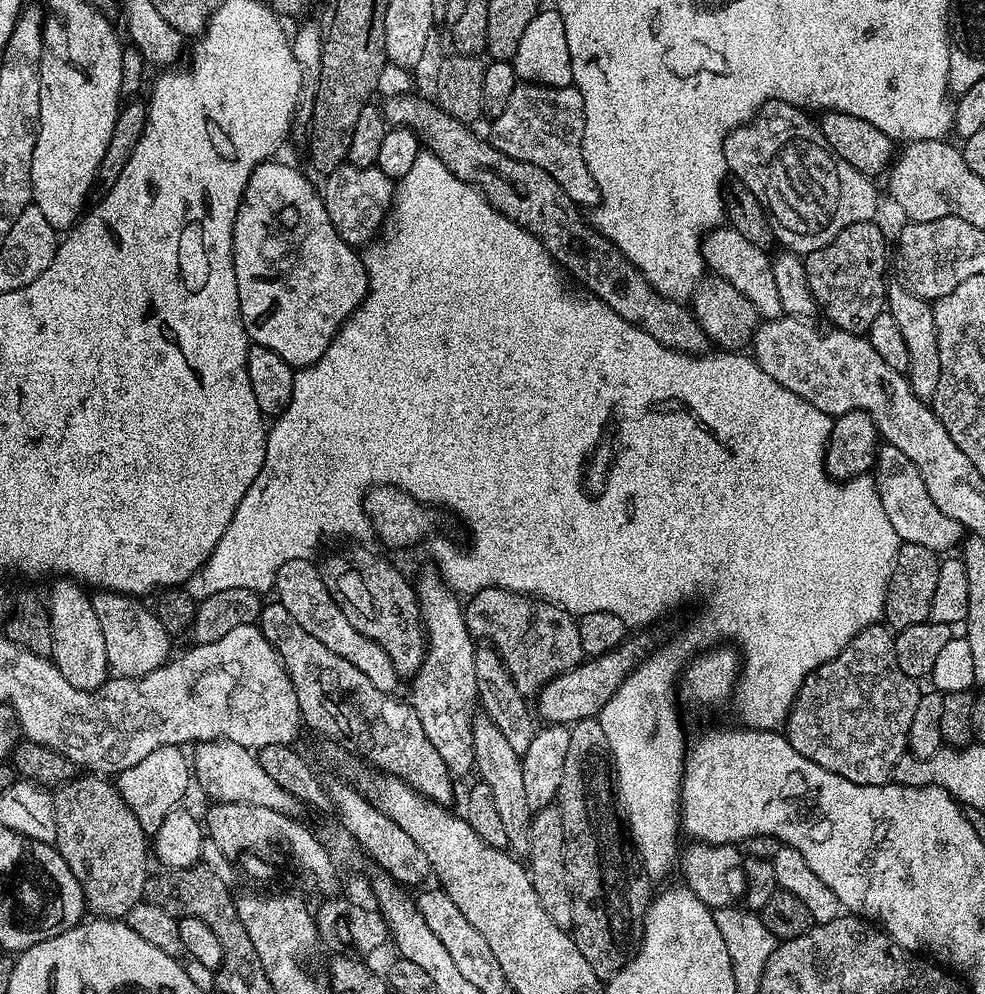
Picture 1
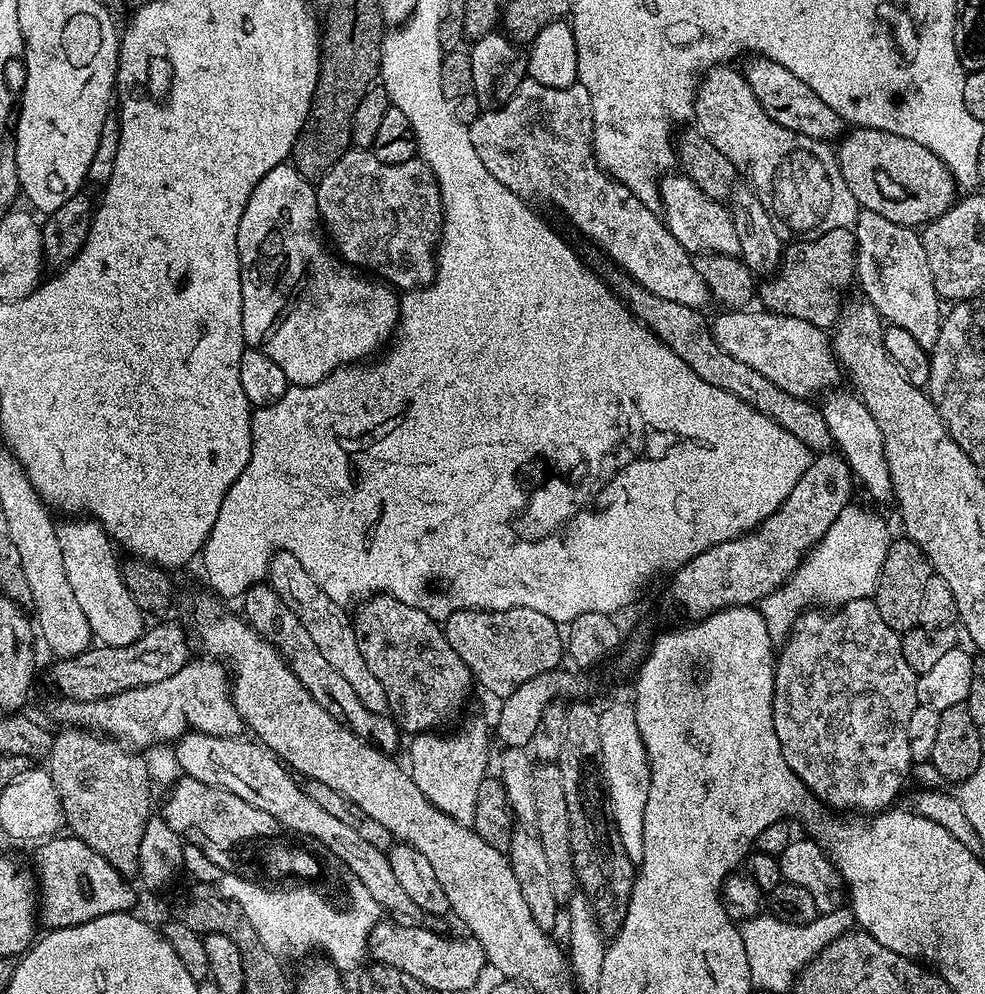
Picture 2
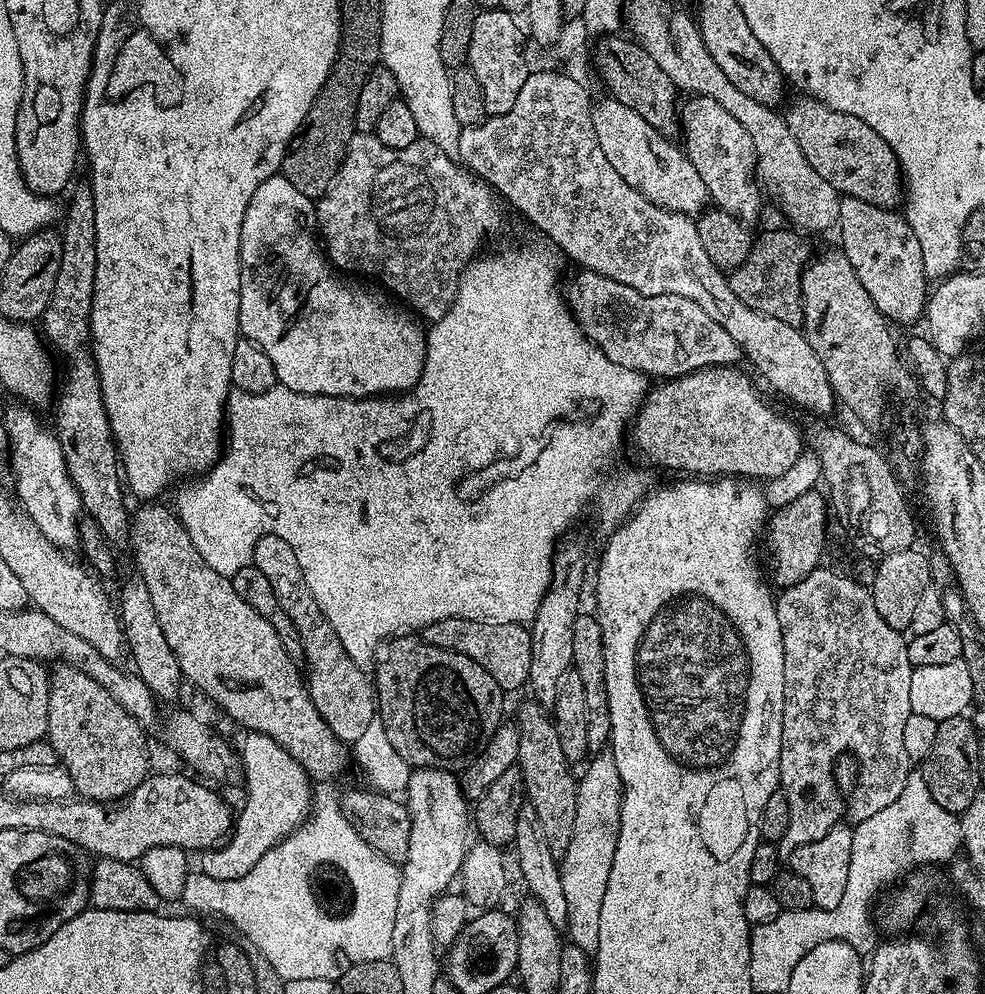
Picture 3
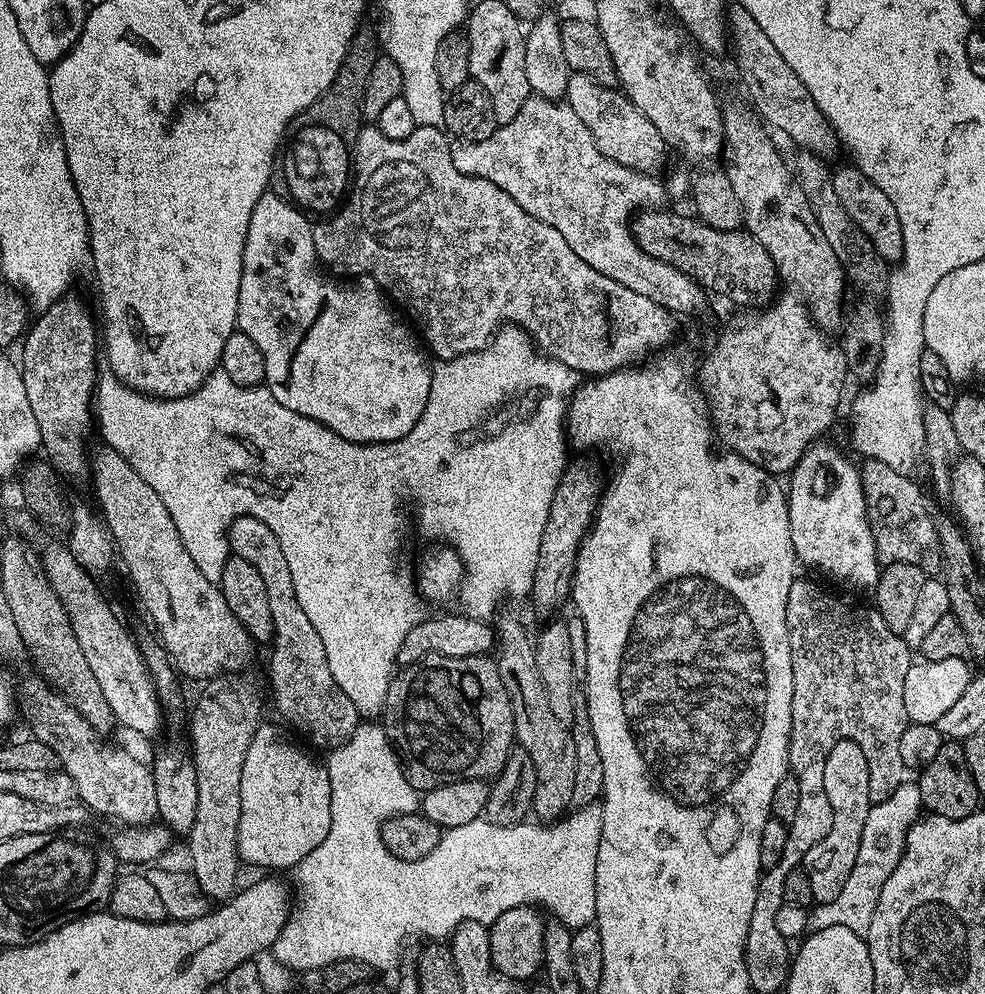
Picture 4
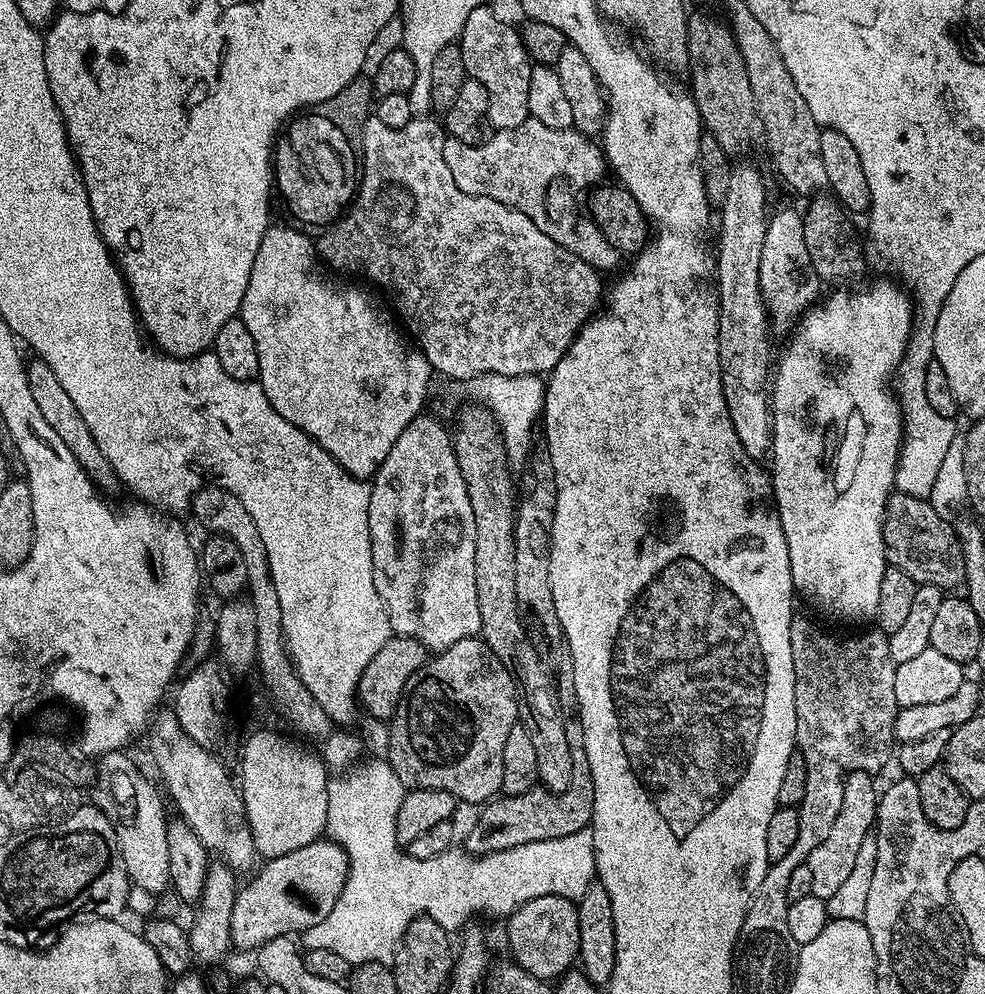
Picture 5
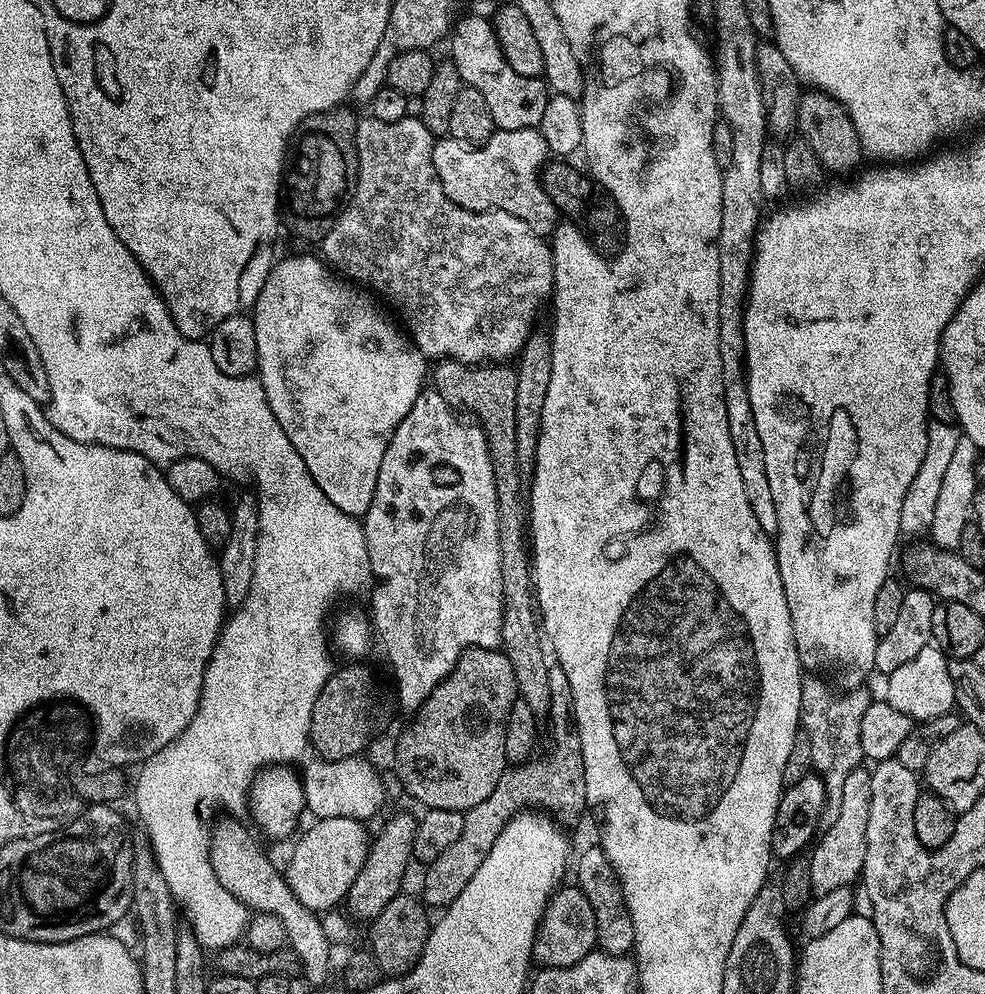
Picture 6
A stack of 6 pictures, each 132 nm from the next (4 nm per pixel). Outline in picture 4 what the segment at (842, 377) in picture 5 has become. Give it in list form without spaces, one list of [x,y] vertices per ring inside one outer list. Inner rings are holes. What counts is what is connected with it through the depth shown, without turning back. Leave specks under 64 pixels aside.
[[[817,442],[804,453],[786,480],[788,513],[790,514],[790,538],[794,542],[797,561],[808,568],[825,572],[832,580],[841,580],[852,588],[875,589],[880,577],[881,563],[876,559],[874,534],[866,514],[864,491],[860,481],[857,461],[843,456],[832,444]]]

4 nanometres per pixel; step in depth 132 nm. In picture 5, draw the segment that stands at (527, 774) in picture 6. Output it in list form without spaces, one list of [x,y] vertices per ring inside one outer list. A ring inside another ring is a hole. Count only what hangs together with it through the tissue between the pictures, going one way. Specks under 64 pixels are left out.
[[[583,747],[572,750],[574,774],[565,792],[550,792],[543,786],[526,790],[513,796],[497,795],[479,809],[476,821],[465,838],[463,847],[471,855],[485,856],[491,852],[510,850],[530,842],[542,842],[550,838],[566,838],[566,834],[578,834],[578,830],[589,827],[594,814],[594,786],[588,759]]]

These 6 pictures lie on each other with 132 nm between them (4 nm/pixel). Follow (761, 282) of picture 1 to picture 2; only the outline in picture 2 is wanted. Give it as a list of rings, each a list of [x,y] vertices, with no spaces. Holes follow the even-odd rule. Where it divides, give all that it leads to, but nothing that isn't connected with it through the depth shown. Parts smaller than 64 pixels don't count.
[[[667,176],[658,184],[658,204],[664,207],[662,219],[665,226],[670,234],[674,234],[674,238],[678,238],[680,245],[693,254],[717,252],[727,256],[740,256],[738,230],[734,230],[729,205],[710,198],[689,176]]]

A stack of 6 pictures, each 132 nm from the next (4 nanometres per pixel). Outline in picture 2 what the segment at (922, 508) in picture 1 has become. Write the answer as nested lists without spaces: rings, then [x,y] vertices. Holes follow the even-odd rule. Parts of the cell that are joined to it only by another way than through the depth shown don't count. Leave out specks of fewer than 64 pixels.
[[[832,390],[823,397],[822,411],[824,421],[832,435],[833,445],[850,466],[853,477],[864,483],[864,488],[876,500],[893,499],[890,466],[886,462],[886,446],[882,442],[882,430],[878,430],[878,422],[874,422],[874,414],[866,410],[860,397],[849,392]]]

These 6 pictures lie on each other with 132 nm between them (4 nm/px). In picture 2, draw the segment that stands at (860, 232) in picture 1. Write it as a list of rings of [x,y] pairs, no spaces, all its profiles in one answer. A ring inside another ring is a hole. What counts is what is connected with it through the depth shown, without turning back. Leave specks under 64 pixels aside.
[[[839,228],[795,242],[785,247],[779,268],[759,285],[758,300],[769,312],[802,318],[819,328],[831,329],[842,315],[844,291],[851,284],[853,287],[857,279],[856,233],[852,228]]]

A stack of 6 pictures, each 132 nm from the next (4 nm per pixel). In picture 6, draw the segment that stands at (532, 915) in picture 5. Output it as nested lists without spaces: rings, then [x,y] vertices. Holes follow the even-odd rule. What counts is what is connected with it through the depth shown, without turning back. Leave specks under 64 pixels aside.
[[[575,886],[557,888],[544,908],[536,931],[532,947],[533,961],[546,968],[574,966],[574,962],[582,962],[586,954],[597,951],[597,948],[594,906],[590,906],[590,898],[586,898],[586,894]]]

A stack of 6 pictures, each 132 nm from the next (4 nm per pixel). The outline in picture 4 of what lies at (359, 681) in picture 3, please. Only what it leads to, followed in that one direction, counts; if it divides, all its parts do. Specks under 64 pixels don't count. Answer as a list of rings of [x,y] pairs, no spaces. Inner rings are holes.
[[[238,516],[228,527],[228,547],[231,555],[246,558],[262,574],[262,583],[266,586],[266,602],[270,602],[272,619],[268,680],[272,683],[272,700],[277,710],[313,744],[308,743],[313,749],[331,750],[342,746],[357,730],[358,713],[334,682],[334,674],[330,674],[322,638],[318,638],[314,622],[306,618],[301,593],[294,586],[294,578],[290,578],[282,542],[278,542],[266,522],[253,516]]]

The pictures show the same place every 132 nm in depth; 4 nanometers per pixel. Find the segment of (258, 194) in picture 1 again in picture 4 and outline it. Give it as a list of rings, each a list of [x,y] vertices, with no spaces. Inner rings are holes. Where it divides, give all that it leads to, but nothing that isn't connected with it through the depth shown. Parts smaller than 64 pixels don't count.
[[[269,190],[264,193],[262,198],[258,198],[258,206],[254,206],[254,214],[250,214],[250,226],[242,254],[242,278],[240,279],[238,314],[236,315],[237,329],[244,332],[246,338],[251,338],[257,344],[258,350],[262,350],[262,359],[266,361],[264,384],[270,390],[270,394],[274,394],[274,398],[278,398],[278,402],[282,402],[282,406],[286,406],[290,410],[298,410],[298,414],[306,414],[306,418],[314,418],[318,422],[322,422],[330,430],[334,430],[334,434],[355,444],[385,444],[410,434],[410,430],[414,430],[418,418],[422,418],[422,410],[426,410],[426,402],[430,398],[430,382],[432,381],[434,364],[429,353],[422,347],[417,333],[411,327],[408,329],[402,321],[396,320],[397,309],[393,307],[389,297],[379,287],[367,288],[364,285],[367,283],[364,282],[335,284],[331,280],[333,277],[322,271],[322,265],[317,260],[314,250],[313,221],[297,205],[293,204],[291,199],[285,198],[283,195],[281,195],[282,197],[275,196],[274,192]]]

